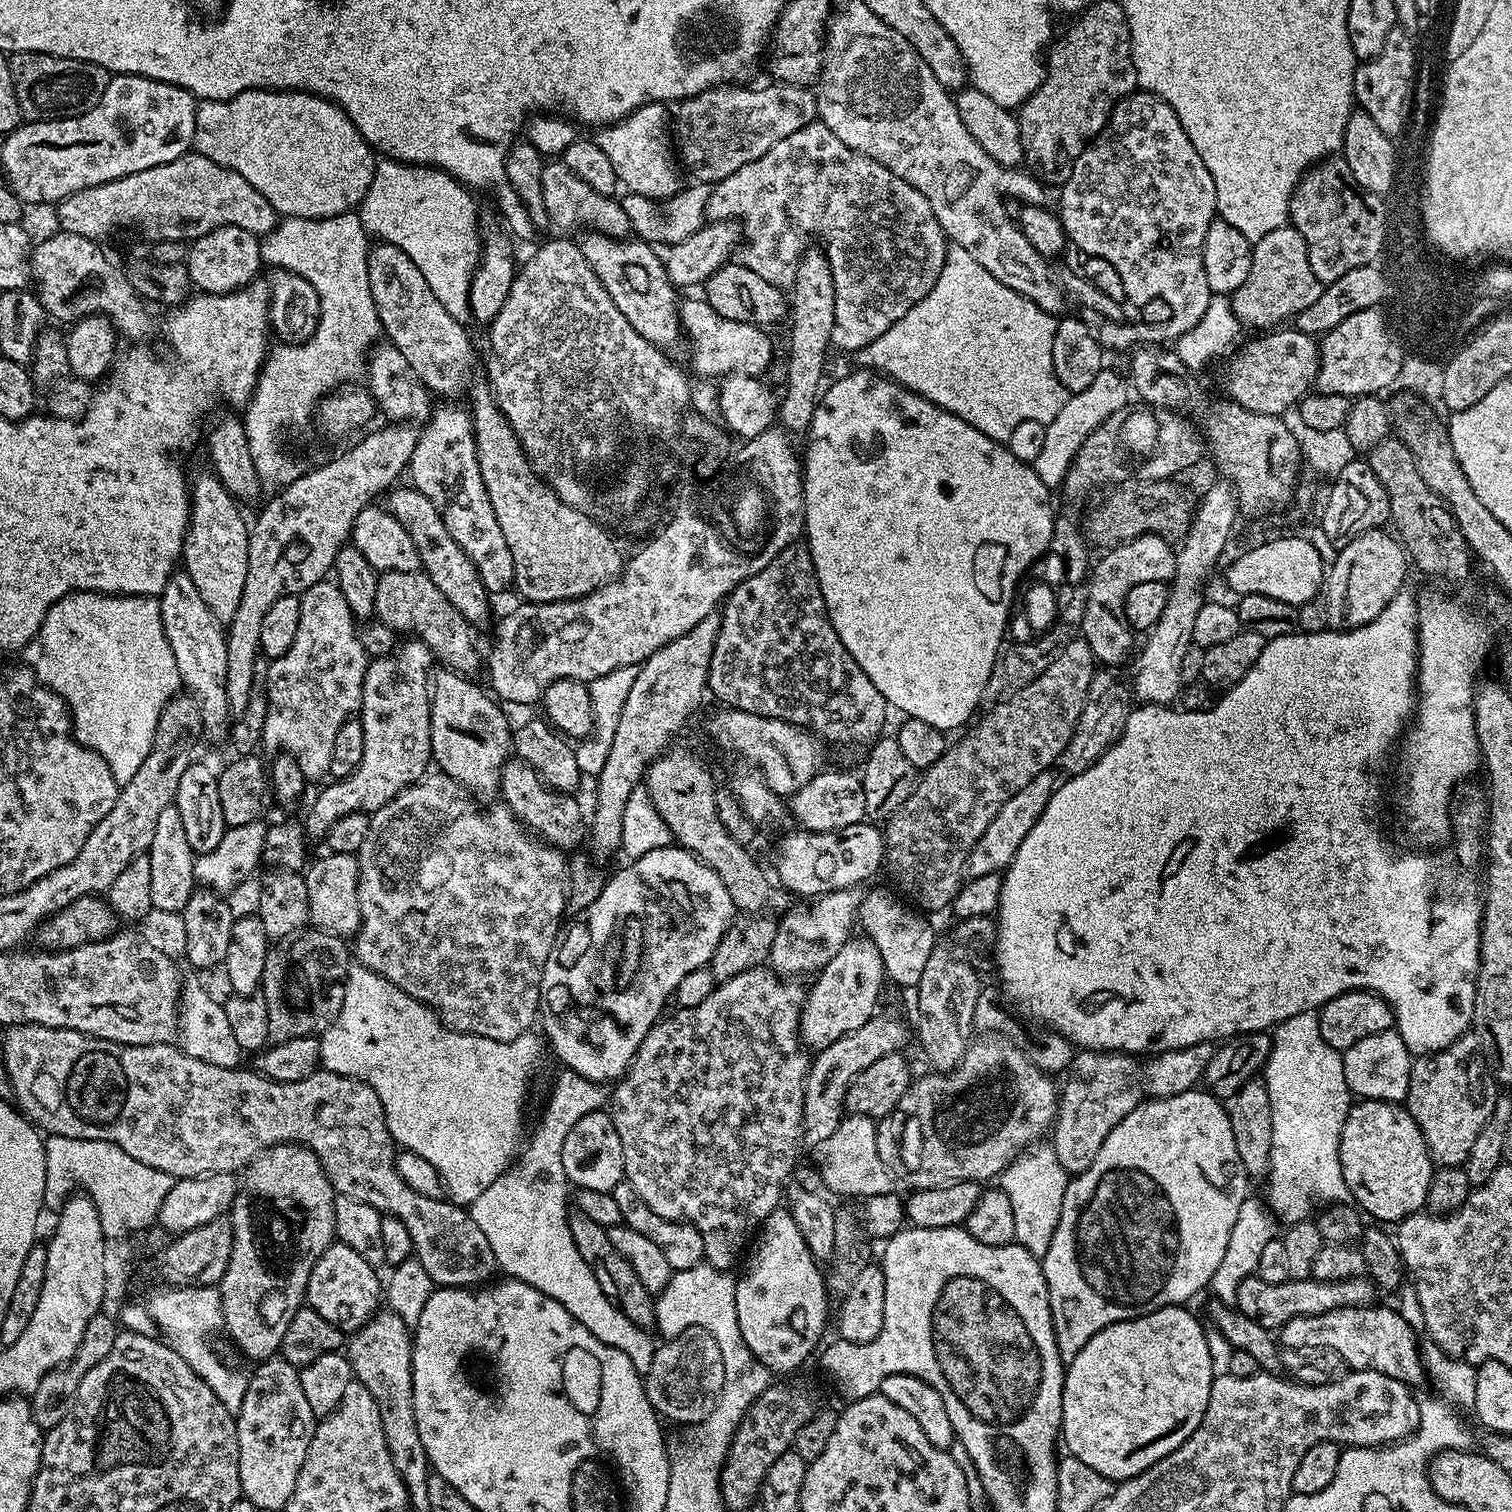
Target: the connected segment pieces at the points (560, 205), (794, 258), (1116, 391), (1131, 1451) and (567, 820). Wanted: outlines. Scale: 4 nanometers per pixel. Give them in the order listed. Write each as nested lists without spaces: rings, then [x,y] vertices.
[[[562,162],[545,163],[542,170],[542,197],[551,227],[561,228],[564,231],[561,233],[572,234],[575,228],[583,224],[592,224],[588,226],[613,238],[627,237],[633,231],[630,218],[619,199],[598,194],[598,190],[586,186],[586,182],[582,182],[582,178],[578,178],[578,174],[574,174],[574,170]]]
[[[819,122],[808,124],[804,129],[795,131],[788,138],[783,138],[782,142],[770,147],[770,150],[767,150],[766,154],[763,154],[757,161],[742,166],[740,170],[735,170],[734,174],[717,182],[708,195],[706,216],[709,221],[738,221],[742,229],[743,264],[750,270],[754,270],[754,274],[766,278],[766,282],[785,290],[791,289],[795,285],[796,271],[801,258],[813,243],[812,236],[821,236],[824,239],[822,251],[828,257],[834,278],[834,330],[832,331],[831,347],[833,349],[841,348],[847,354],[853,354],[881,337],[890,326],[894,326],[894,322],[898,322],[898,318],[905,316],[914,305],[922,302],[922,298],[926,298],[930,294],[930,290],[934,290],[934,282],[938,282],[938,274],[942,274],[942,266],[946,262],[950,247],[950,241],[944,235],[938,218],[934,218],[934,210],[930,210],[930,202],[926,202],[922,193],[914,190],[914,186],[910,186],[902,178],[898,178],[898,174],[886,170],[886,166],[866,158],[861,152],[850,150],[850,146],[846,146],[846,142],[842,142],[842,138],[838,138],[838,134],[834,134],[826,125]]]
[[[1105,368],[1099,372],[1098,377],[1094,378],[1094,382],[1086,390],[1069,395],[1068,400],[1062,406],[1062,410],[1058,412],[1058,417],[1052,419],[1047,425],[1045,445],[1042,446],[1042,451],[1033,464],[1035,471],[1039,468],[1052,468],[1052,472],[1056,472],[1056,468],[1060,468],[1060,476],[1044,476],[1042,482],[1048,480],[1048,487],[1050,488],[1056,488],[1056,480],[1063,485],[1073,458],[1080,450],[1084,440],[1112,414],[1127,409],[1130,402],[1128,401],[1128,392],[1130,396],[1130,386],[1125,377],[1123,380],[1111,368]]]
[[[1184,1306],[1154,1310],[1133,1320],[1114,1322],[1082,1350],[1067,1365],[1062,1390],[1062,1444],[1067,1455],[1086,1462],[1090,1470],[1098,1470],[1106,1478],[1123,1482],[1154,1466],[1166,1454],[1178,1450],[1202,1422],[1210,1402],[1210,1386],[1214,1379],[1208,1332]]]
[[[519,758],[504,761],[498,792],[499,795],[504,795],[501,796],[503,803],[508,805],[512,815],[544,843],[561,850],[576,850],[583,845],[580,844],[583,840],[585,843],[586,812],[580,809],[579,802],[575,800],[577,797],[563,792],[553,792],[526,761]]]

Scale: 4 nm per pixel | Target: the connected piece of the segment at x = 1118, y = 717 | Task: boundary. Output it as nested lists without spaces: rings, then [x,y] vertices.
[[[1100,670],[1093,676],[1088,691],[1088,702],[1078,718],[1066,750],[1060,755],[1059,767],[1064,767],[1069,777],[1082,774],[1090,766],[1094,766],[1094,762],[1098,762],[1098,758],[1102,758],[1102,754],[1106,754],[1108,748],[1114,747],[1124,732],[1128,713],[1134,704],[1134,696],[1129,685],[1127,688],[1124,684],[1116,684],[1115,678],[1108,672],[1111,671]]]

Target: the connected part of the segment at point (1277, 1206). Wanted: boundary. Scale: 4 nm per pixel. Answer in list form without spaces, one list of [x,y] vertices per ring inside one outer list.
[[[1303,1012],[1294,1014],[1294,1018],[1286,1018],[1286,1022],[1276,1025],[1271,1038],[1272,1053],[1262,1069],[1263,1082],[1270,1090],[1270,1114],[1274,1118],[1266,1203],[1281,1225],[1291,1226],[1309,1219],[1315,1204],[1331,1206],[1348,1204],[1352,1200],[1352,1192],[1342,1174],[1340,1139],[1354,1096],[1347,1088],[1342,1055],[1322,1038],[1320,1017],[1316,1012]]]

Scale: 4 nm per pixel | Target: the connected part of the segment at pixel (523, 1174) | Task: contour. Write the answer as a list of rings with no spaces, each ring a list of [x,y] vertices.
[[[564,1070],[561,1073],[548,1096],[548,1105],[540,1116],[540,1125],[537,1126],[532,1141],[529,1144],[527,1141],[512,1165],[497,1180],[490,1182],[490,1186],[486,1186],[482,1194],[478,1194],[470,1211],[474,1222],[478,1222],[478,1230],[486,1234],[486,1242],[490,1242],[490,1250],[494,1250],[496,1267],[501,1273],[504,1272],[505,1277],[526,1282],[534,1286],[534,1290],[554,1298],[554,1302],[570,1310],[573,1318],[582,1322],[582,1326],[586,1326],[586,1330],[590,1330],[590,1334],[594,1334],[598,1342],[606,1342],[606,1346],[622,1350],[622,1354],[630,1358],[636,1372],[647,1374],[650,1366],[654,1366],[654,1354],[658,1347],[657,1341],[652,1341],[653,1333],[630,1322],[630,1318],[621,1314],[618,1306],[609,1302],[590,1266],[582,1262],[582,1254],[578,1254],[578,1246],[574,1246],[568,1225],[570,1185],[566,1170],[562,1170],[562,1145],[566,1142],[566,1134],[570,1134],[570,1126],[574,1126],[578,1118],[586,1118],[586,1114],[601,1111],[609,1103],[610,1092],[603,1083],[582,1078],[576,1072]]]

